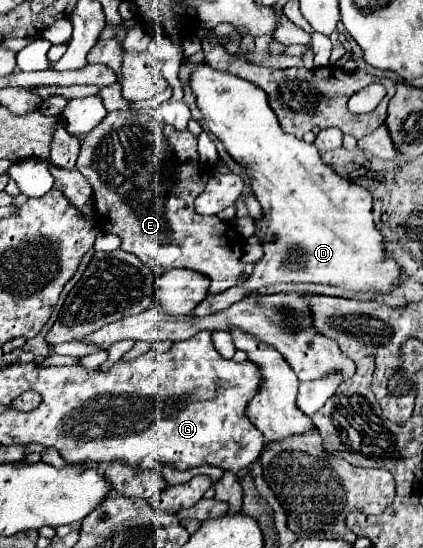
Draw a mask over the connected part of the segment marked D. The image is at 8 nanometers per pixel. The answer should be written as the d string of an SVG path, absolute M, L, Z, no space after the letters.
M199 65L191 75L191 89L197 95L197 105L203 113L205 127L225 145L227 153L241 167L245 167L249 175L253 195L263 209L263 217L255 221L255 235L261 241L265 253L255 263L255 271L247 283L233 287L223 295L207 297L203 303L199 303L199 307L195 307L193 317L203 317L227 309L243 299L243 291L255 291L273 283L323 283L353 293L391 293L399 287L401 265L391 259L387 241L375 227L371 213L373 197L363 185L339 177L329 165L323 163L315 145L309 145L295 135L283 133L275 113L267 103L267 95L263 95L263 91L259 91L259 87L255 87L251 81L239 79L231 73L215 71L209 65Z

